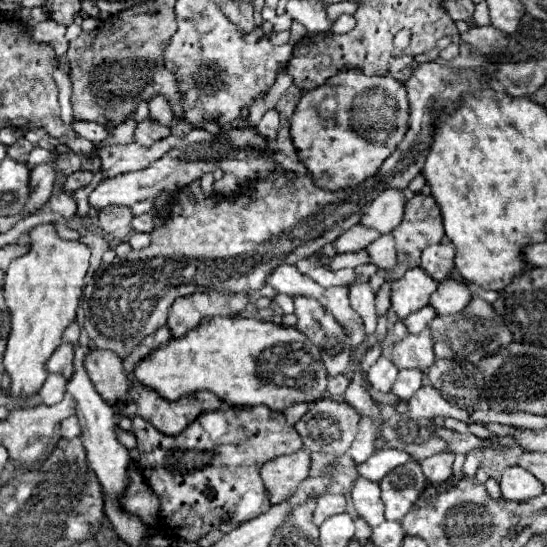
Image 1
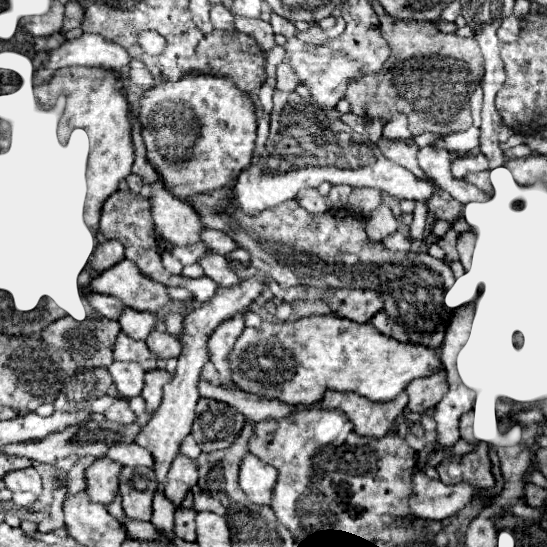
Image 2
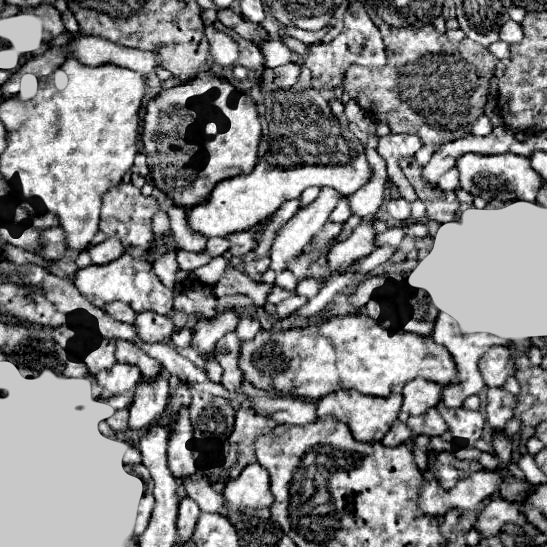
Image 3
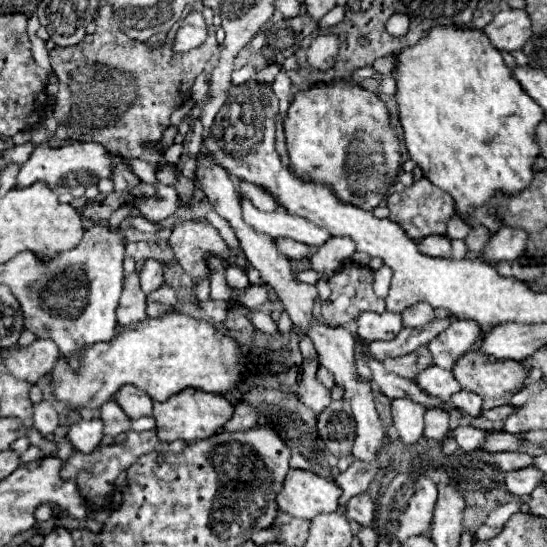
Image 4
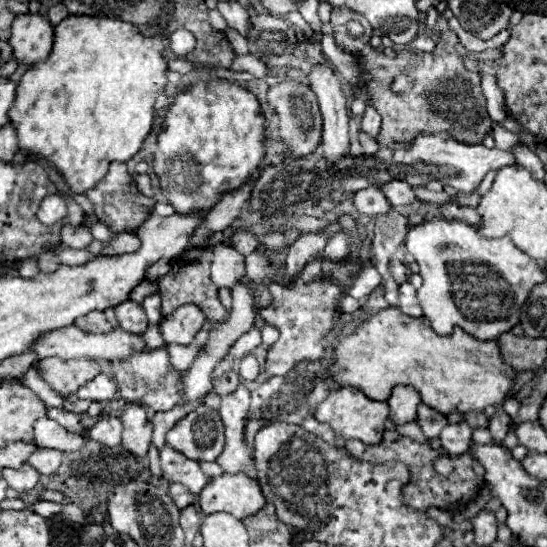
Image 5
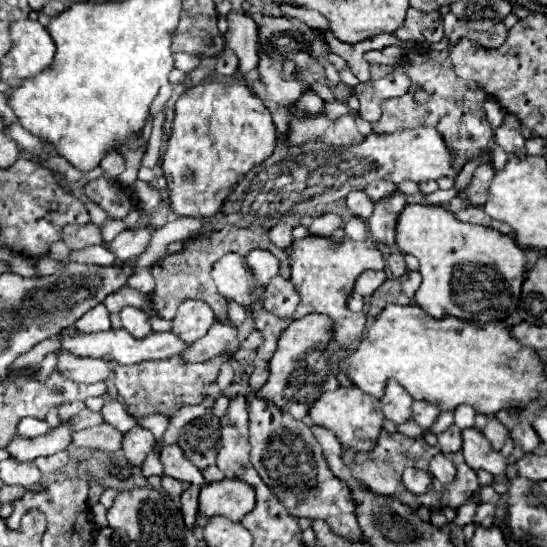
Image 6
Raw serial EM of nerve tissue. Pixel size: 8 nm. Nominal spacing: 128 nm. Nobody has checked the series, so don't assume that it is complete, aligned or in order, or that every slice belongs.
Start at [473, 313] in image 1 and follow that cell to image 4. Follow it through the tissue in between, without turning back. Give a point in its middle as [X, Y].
[447, 348]

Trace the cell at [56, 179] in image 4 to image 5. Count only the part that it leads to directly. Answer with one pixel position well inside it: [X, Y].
[433, 157]

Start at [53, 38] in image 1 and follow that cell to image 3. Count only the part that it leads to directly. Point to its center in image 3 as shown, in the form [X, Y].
[425, 154]

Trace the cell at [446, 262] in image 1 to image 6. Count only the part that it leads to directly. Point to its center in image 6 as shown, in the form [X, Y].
[132, 244]

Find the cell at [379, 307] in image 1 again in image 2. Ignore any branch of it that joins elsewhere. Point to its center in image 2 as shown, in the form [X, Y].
[174, 320]

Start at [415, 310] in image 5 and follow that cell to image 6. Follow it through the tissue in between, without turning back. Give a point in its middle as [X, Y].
[410, 286]

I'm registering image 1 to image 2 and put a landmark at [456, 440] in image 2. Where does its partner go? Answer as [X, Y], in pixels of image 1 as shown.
[90, 440]

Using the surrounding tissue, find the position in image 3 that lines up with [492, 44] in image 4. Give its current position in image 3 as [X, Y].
[54, 44]

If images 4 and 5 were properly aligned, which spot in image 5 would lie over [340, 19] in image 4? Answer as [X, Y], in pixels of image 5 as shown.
[206, 19]

